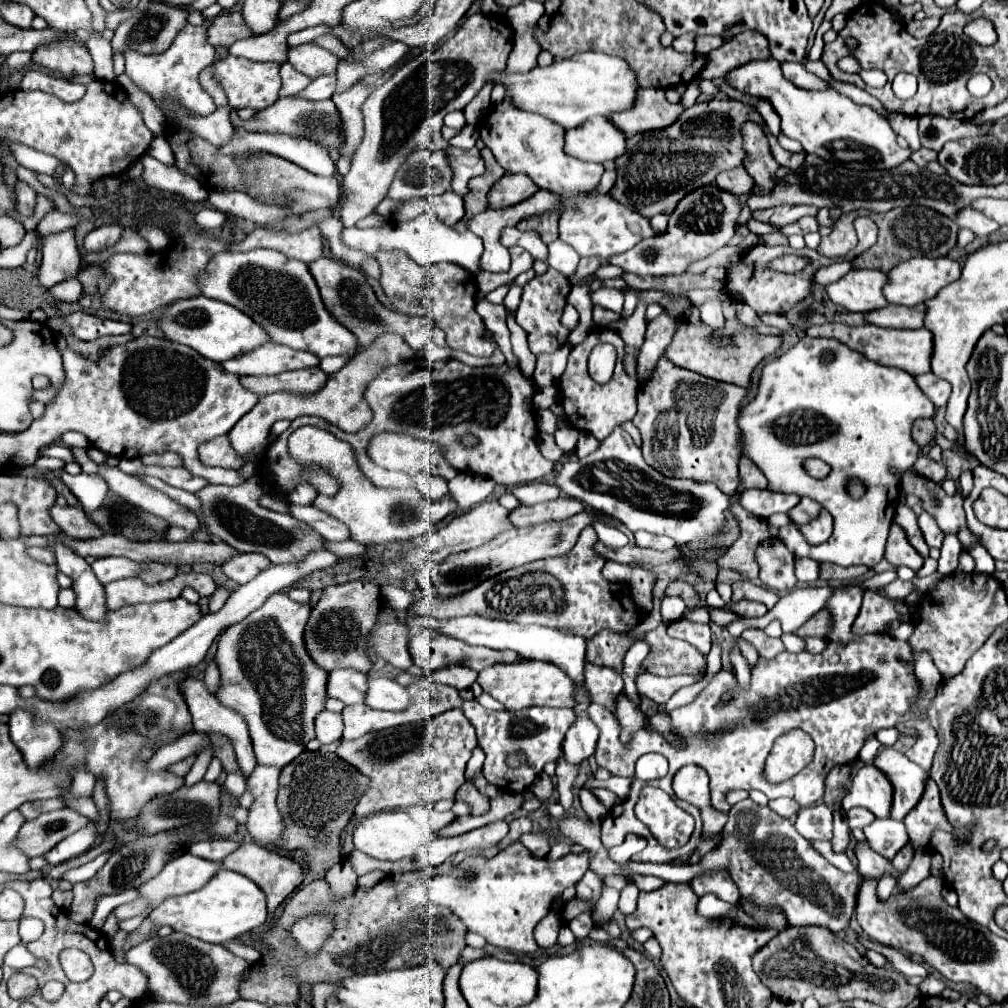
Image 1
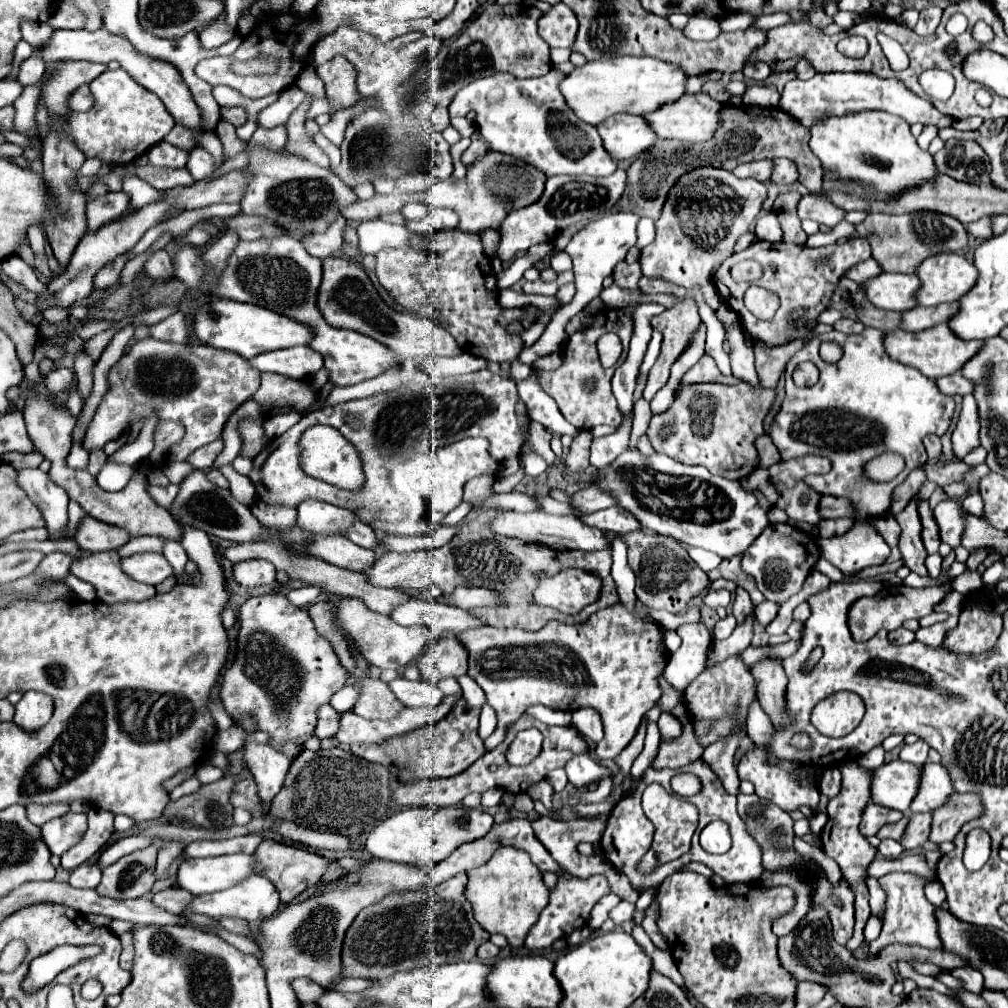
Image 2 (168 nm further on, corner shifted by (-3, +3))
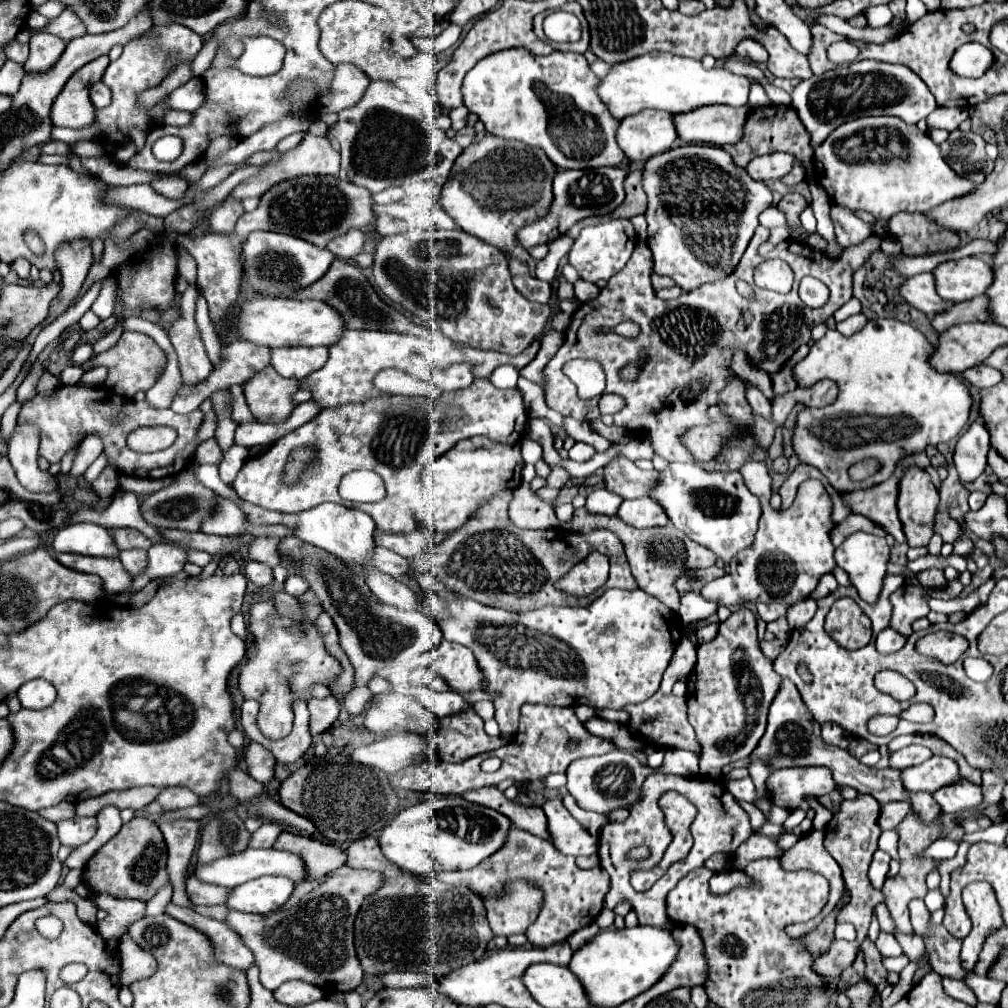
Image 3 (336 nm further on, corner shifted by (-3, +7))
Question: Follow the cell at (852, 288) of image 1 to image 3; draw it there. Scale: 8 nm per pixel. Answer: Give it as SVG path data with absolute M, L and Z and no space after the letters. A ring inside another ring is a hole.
M918 273L914 277L904 279L900 285L900 297L914 309L934 315L948 309L948 301L942 301L934 289L934 277L932 273Z

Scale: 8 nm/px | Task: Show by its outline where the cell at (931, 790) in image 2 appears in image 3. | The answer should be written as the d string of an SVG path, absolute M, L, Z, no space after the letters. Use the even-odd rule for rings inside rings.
M962 777L938 791L932 793L932 797L936 799L936 803L940 805L942 813L966 813L978 805L982 805L982 791L976 783L972 783L970 779Z

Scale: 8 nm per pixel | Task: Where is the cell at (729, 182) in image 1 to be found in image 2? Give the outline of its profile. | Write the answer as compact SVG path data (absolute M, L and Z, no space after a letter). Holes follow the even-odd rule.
M752 161L752 163L744 163L744 165L738 165L734 169L734 175L740 177L740 179L746 179L746 177L752 177L756 181L768 181L770 175L772 175L772 167L774 167L774 161Z

